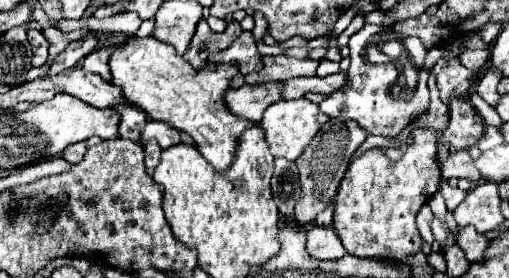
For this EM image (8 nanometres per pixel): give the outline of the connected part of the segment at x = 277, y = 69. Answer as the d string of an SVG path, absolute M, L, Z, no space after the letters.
M285 55L277 57L263 57L263 69L259 73L247 75L245 83L255 85L255 83L269 83L269 81L283 81L283 79L293 79L299 75L315 75L319 61L313 59L291 59Z

